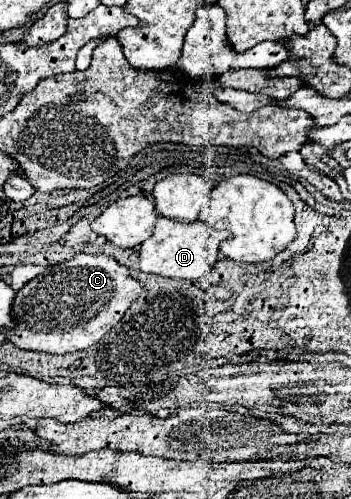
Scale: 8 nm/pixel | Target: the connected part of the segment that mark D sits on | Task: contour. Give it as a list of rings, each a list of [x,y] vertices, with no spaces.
[[[159,218],[153,234],[139,246],[141,272],[159,274],[165,278],[201,278],[205,276],[219,256],[219,244],[229,238],[229,232],[217,232],[203,220],[183,224],[171,218]]]

